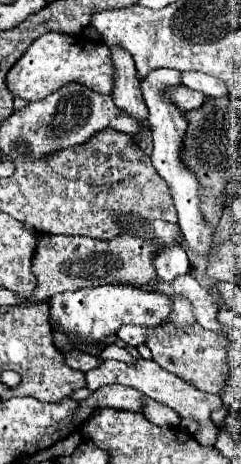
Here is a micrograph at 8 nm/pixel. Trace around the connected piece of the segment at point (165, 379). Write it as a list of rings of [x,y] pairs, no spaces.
[[[138,359],[136,365],[126,365],[122,361],[104,361],[100,367],[92,369],[86,373],[86,387],[90,391],[96,391],[98,387],[106,385],[106,383],[122,383],[122,385],[130,385],[136,387],[138,391],[142,391],[144,395],[148,395],[150,399],[174,409],[178,413],[180,419],[194,419],[200,427],[196,431],[196,441],[204,447],[212,447],[216,443],[216,435],[218,435],[218,427],[212,423],[210,413],[218,407],[222,407],[222,399],[218,395],[194,389],[194,385],[190,385],[188,381],[176,377],[174,373],[162,369],[156,361],[146,361],[146,359]]]

